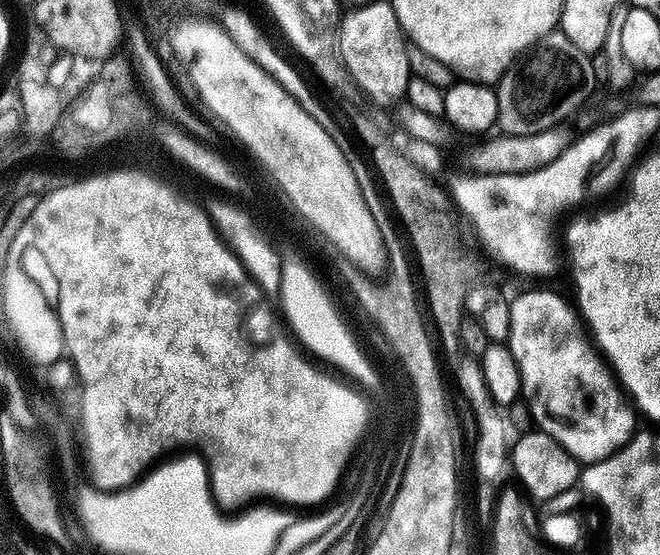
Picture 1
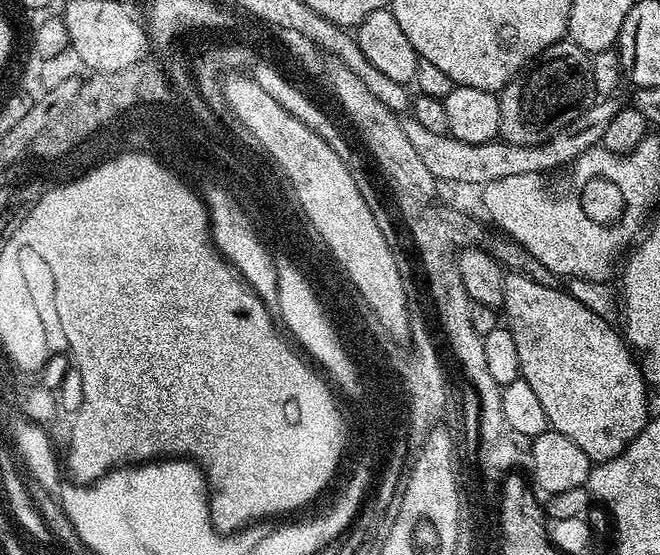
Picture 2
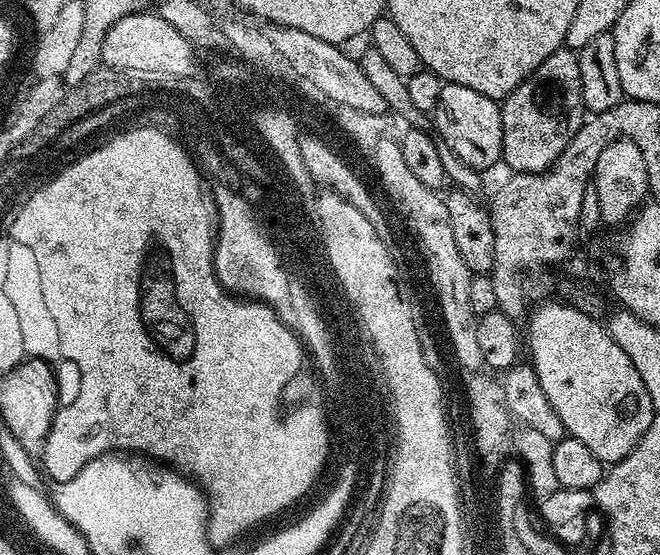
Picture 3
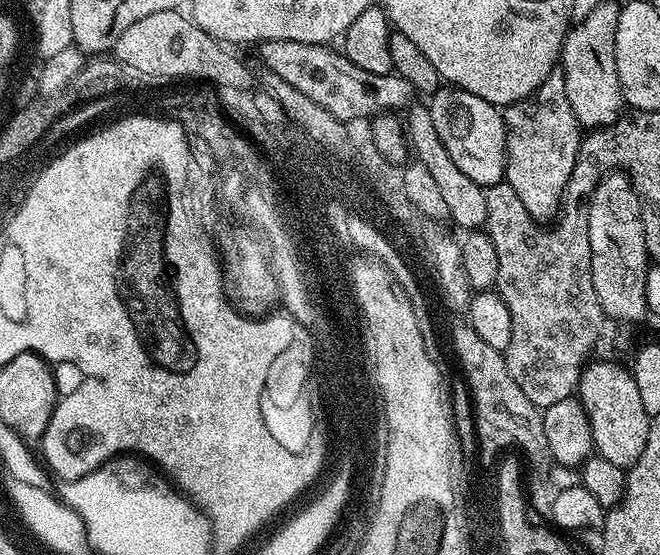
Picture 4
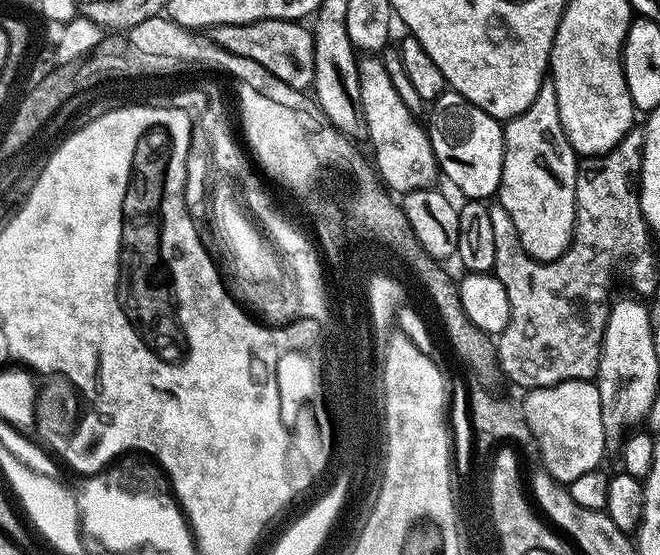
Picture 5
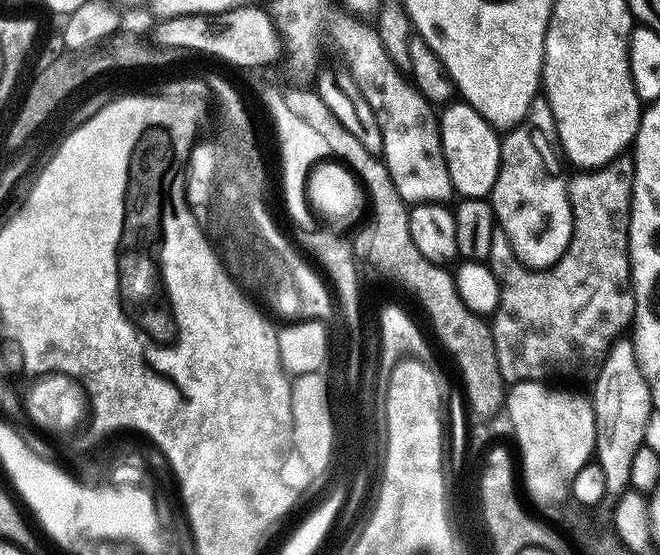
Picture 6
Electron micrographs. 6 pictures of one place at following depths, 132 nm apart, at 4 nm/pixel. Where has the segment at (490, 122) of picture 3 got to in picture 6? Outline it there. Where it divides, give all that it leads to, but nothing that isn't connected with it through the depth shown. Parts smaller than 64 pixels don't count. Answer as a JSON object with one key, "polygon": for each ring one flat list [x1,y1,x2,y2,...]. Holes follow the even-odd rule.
{"polygon":[[452,102,439,113,438,123,442,150,446,158,446,170,450,170,450,182,457,197,479,200,491,193,500,169,500,141,497,129,491,128,474,110,463,102]]}

